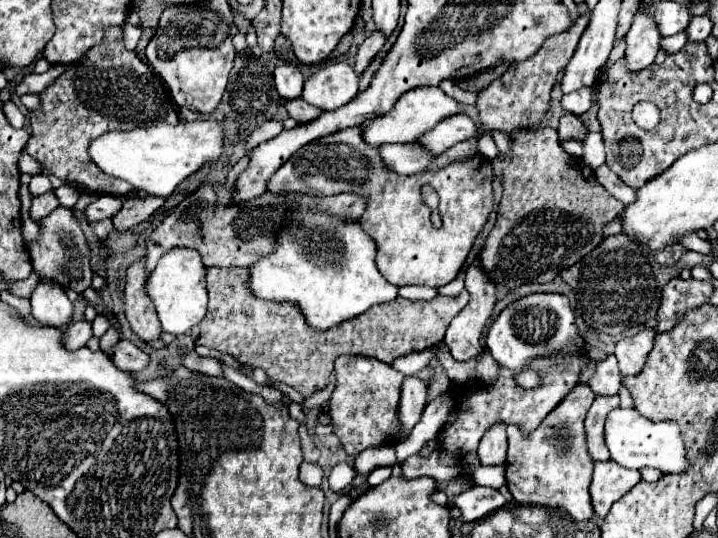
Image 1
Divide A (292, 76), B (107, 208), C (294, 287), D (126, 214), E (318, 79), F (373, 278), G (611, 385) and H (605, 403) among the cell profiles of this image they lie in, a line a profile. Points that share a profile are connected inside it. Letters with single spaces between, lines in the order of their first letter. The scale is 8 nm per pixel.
A
B
C F
D
E
G
H

